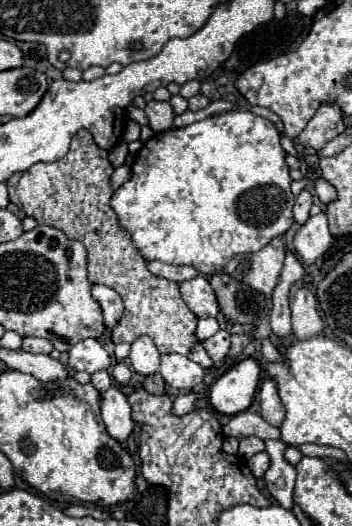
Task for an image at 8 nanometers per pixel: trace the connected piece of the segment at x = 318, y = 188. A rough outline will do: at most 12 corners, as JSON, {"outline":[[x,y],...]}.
{"outline":[[315,180],[315,192],[323,204],[335,198],[325,180]]}

